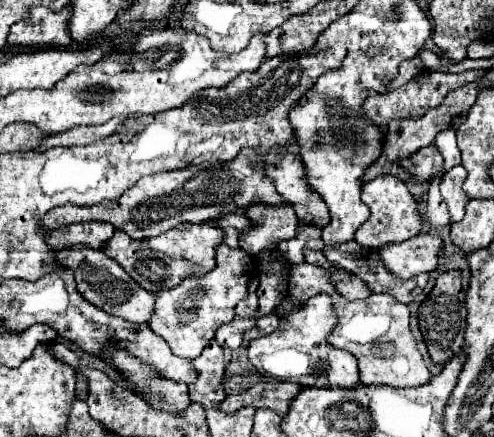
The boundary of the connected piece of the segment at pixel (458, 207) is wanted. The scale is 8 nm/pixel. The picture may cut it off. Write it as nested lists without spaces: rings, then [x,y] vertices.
[[[456,165],[442,177],[442,183],[440,183],[440,193],[442,193],[444,203],[448,205],[450,223],[458,223],[464,217],[464,207],[470,201],[462,193],[464,177],[466,177],[466,169],[462,165]]]

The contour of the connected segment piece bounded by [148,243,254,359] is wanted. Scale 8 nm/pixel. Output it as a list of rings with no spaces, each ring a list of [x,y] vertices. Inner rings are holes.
[[[228,245],[216,247],[216,267],[208,273],[208,289],[202,287],[198,277],[186,277],[180,285],[160,291],[156,295],[156,313],[148,321],[148,327],[160,335],[178,357],[196,359],[204,347],[214,339],[220,325],[234,319],[234,307],[248,297],[248,281],[254,271],[252,257],[242,249],[230,249]]]

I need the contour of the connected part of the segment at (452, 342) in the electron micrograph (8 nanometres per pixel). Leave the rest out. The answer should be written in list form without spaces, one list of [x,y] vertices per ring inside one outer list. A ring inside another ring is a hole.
[[[452,269],[438,275],[434,289],[418,307],[418,323],[420,323],[422,335],[426,339],[426,345],[434,363],[444,365],[452,357],[452,353],[456,355],[458,351],[458,337],[462,337],[466,331],[466,303],[464,301],[466,301],[466,293],[462,289],[462,273]]]

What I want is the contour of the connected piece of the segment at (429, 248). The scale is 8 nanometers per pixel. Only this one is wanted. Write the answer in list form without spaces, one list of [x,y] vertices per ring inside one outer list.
[[[424,233],[402,243],[384,245],[376,251],[388,271],[392,271],[400,279],[408,279],[418,273],[436,269],[440,247],[442,239],[436,233]]]

